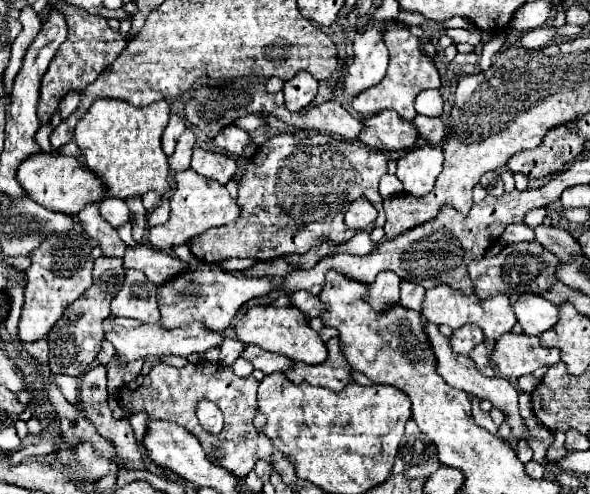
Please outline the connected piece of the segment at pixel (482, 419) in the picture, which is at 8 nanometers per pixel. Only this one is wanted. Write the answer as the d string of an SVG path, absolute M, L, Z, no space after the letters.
M473 398L471 402L473 402L473 418L475 418L475 422L477 422L479 426L483 426L487 432L491 432L491 434L497 434L497 426L493 424L491 416L489 416L487 412L481 412L481 410L479 410L479 402L481 402L481 400Z

